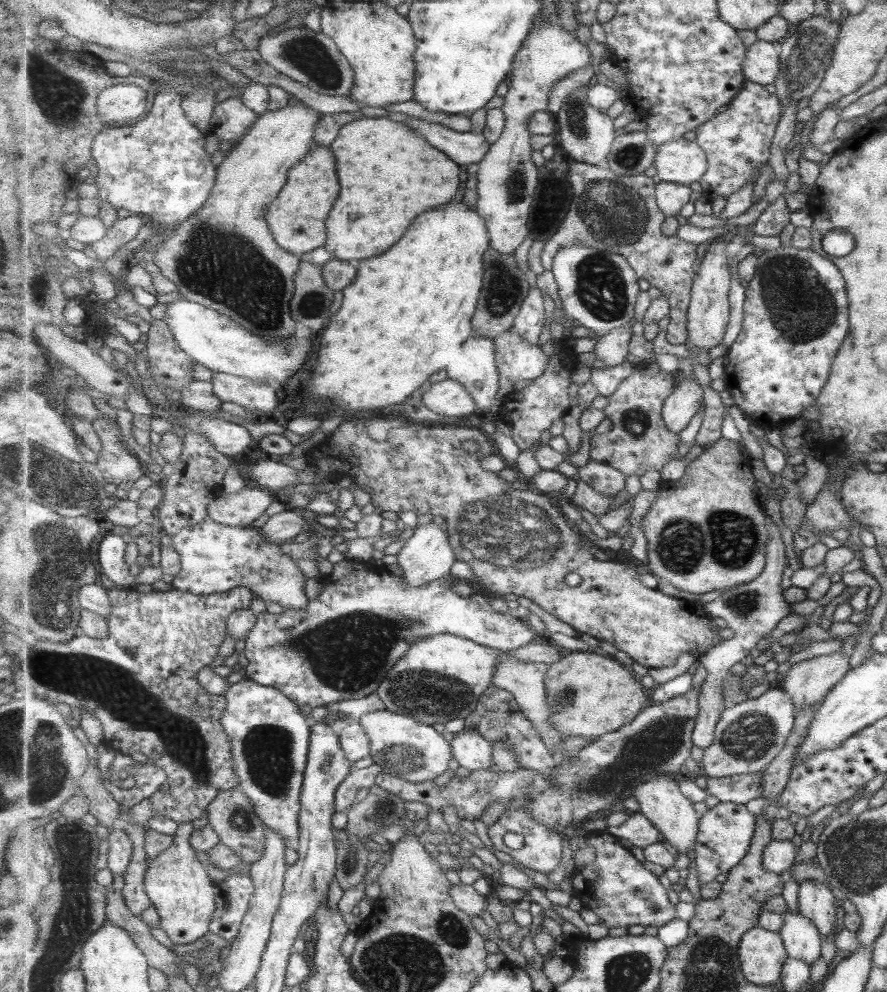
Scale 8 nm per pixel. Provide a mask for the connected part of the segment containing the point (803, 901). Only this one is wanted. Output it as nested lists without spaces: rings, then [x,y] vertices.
[[[825,882],[799,883],[799,911],[820,929],[822,938],[835,934],[835,908],[839,905]]]

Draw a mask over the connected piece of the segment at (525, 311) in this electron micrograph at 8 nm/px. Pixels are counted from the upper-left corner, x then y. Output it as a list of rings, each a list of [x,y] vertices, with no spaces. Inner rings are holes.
[[[531,288],[523,304],[520,314],[514,323],[514,329],[519,332],[520,336],[525,338],[529,344],[540,346],[539,338],[543,334],[545,326],[545,298],[539,288]]]

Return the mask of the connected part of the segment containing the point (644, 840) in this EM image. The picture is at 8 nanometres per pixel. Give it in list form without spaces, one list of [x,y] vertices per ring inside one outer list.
[[[640,812],[630,814],[622,825],[615,828],[609,827],[606,830],[620,839],[626,838],[641,849],[661,841],[662,832]]]

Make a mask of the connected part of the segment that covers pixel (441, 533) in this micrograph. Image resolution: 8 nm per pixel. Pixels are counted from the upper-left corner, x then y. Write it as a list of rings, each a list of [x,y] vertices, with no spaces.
[[[434,519],[429,524],[416,527],[412,536],[405,540],[405,548],[399,552],[397,563],[409,586],[425,586],[439,579],[449,578],[453,565],[457,562],[457,554],[450,543],[447,525]]]

